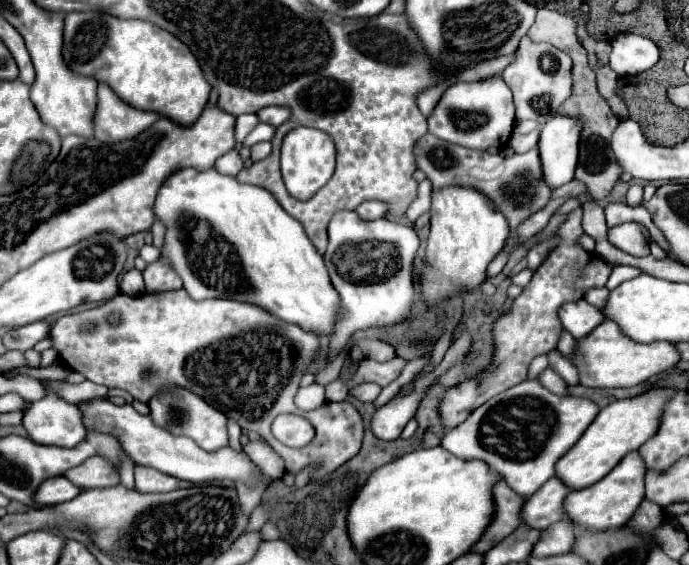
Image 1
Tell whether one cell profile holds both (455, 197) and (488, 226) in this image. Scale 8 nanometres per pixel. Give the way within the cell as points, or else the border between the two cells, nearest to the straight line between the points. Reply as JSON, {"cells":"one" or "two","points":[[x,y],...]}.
{"cells":"one","points":[[477,208]]}

